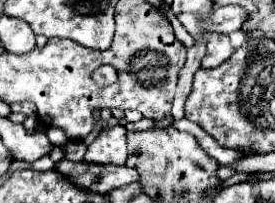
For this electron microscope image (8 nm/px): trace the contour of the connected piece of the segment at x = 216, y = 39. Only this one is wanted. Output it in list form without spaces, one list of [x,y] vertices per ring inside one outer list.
[[[205,35],[205,39],[207,39],[207,55],[203,57],[201,67],[215,69],[231,57],[233,47],[229,41],[229,35]]]

